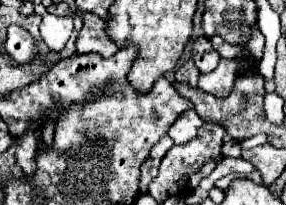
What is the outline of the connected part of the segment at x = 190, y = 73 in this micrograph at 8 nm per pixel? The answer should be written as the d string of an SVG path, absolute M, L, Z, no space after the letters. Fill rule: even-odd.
M188 60L188 62L186 62L184 66L180 66L178 72L176 72L176 80L178 80L180 84L188 84L188 86L196 86L196 84L198 84L198 76L200 76L200 72L198 72L194 60Z

